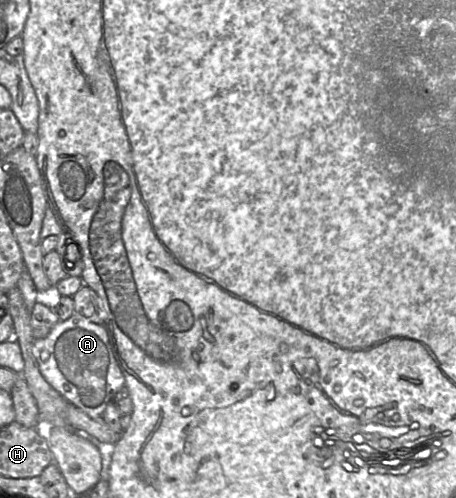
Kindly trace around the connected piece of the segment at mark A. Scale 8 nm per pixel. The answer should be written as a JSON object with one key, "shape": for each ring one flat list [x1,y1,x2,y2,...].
{"shape":[[78,313,59,321,45,338,35,340,32,352,45,380,64,399,91,417,102,417,107,404,126,386,107,329]]}

